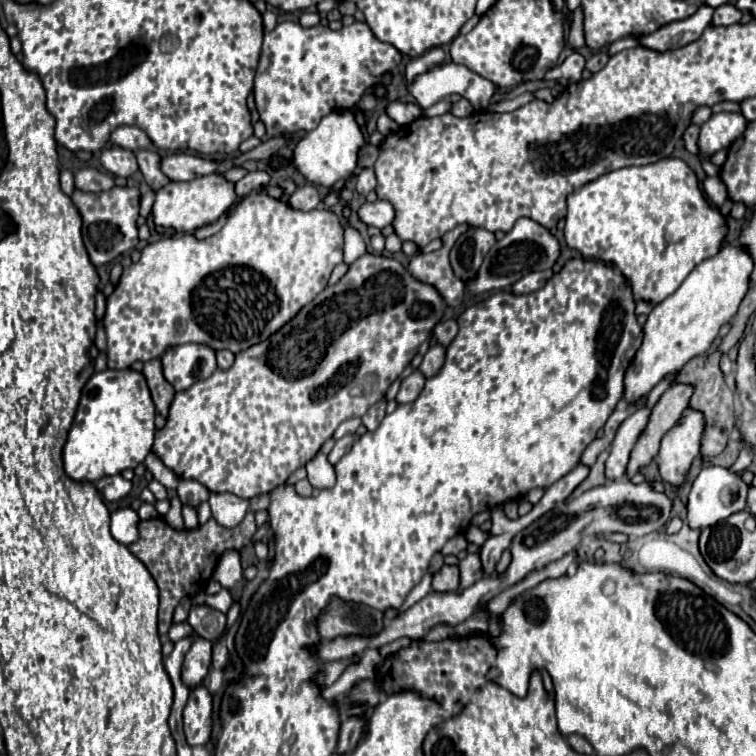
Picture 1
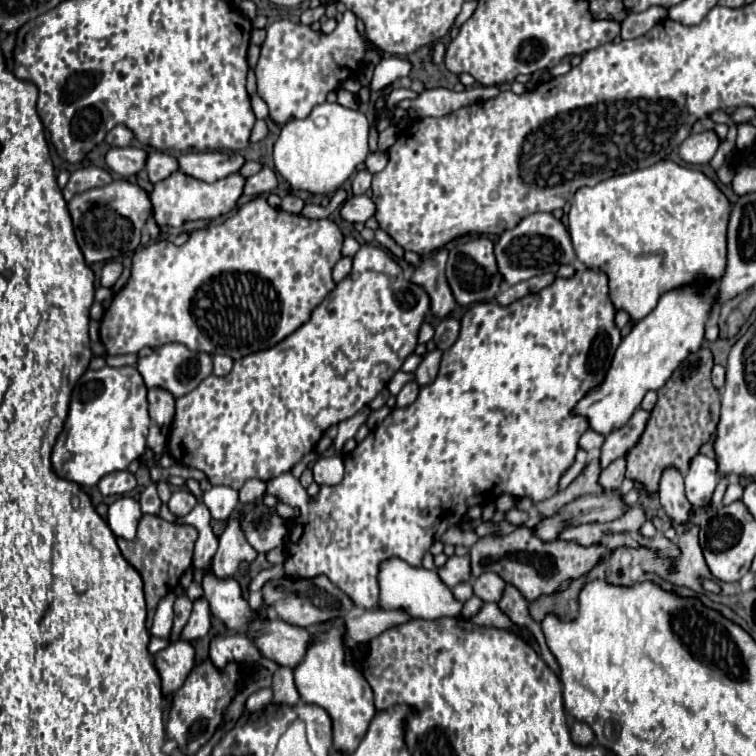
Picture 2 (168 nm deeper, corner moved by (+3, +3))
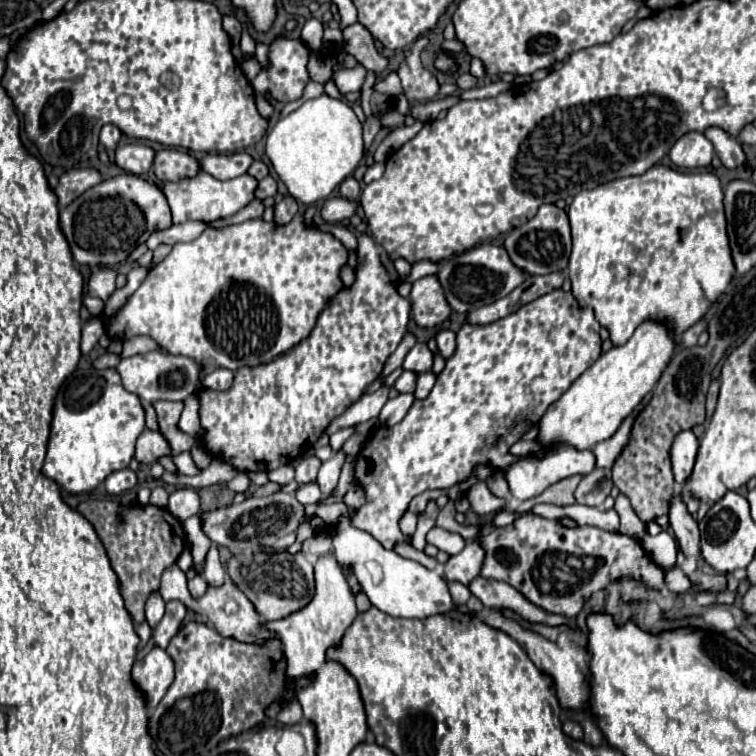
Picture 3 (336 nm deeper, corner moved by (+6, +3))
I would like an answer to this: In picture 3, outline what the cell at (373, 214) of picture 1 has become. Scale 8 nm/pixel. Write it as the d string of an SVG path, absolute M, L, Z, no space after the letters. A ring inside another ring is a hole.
M333 197L323 203L321 217L327 223L339 223L343 219L349 219L355 213L355 209L357 209L357 205L353 201L347 201L343 197Z

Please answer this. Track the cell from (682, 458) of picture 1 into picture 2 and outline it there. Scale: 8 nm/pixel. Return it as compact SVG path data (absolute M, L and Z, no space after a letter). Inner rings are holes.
M676 467L664 469L658 491L660 503L674 523L684 523L692 519L692 507L684 495L684 477Z

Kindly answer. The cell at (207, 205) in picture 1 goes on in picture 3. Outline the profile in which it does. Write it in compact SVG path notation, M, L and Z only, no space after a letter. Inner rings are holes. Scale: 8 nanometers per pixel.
M201 171L197 177L193 179L183 179L179 183L165 183L163 193L169 201L171 213L173 213L173 223L185 223L187 219L193 221L205 221L211 223L215 219L223 219L229 215L235 215L239 209L243 209L247 203L251 203L255 199L255 189L257 189L257 179L253 179L251 175L241 175L229 181L219 181L213 175Z

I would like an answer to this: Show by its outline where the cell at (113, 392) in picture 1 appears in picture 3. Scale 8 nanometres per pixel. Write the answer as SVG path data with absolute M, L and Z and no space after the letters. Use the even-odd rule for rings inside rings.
M115 369L75 371L55 397L47 457L41 471L69 493L93 491L107 475L129 467L135 441L143 429L143 403L121 385L121 377Z

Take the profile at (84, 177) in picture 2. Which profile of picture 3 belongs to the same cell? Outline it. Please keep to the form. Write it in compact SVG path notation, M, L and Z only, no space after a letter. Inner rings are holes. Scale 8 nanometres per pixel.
M71 169L59 177L59 185L55 187L55 195L59 199L59 209L65 209L73 199L77 199L85 189L97 185L101 175L97 169Z

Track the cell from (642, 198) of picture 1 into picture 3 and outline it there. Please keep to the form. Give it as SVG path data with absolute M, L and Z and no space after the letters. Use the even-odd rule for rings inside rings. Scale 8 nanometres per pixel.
M653 165L643 175L615 179L615 181L603 183L595 189L577 193L573 203L567 209L567 215L569 215L571 231L573 231L573 251L571 251L571 257L569 257L571 293L573 293L573 297L577 299L577 303L581 307L591 307L593 309L599 325L609 331L609 339L611 339L613 347L625 345L629 341L629 337L633 335L633 331L647 319L657 321L657 323L665 323L669 333L681 335L685 329L693 327L697 321L701 321L705 317L709 307L725 293L727 285L733 279L735 265L733 265L733 257L731 257L731 249L729 249L727 221L725 221L725 213L723 213L723 189L721 189L719 179L713 173L683 173L683 171L675 171L671 167L665 167L665 165Z

